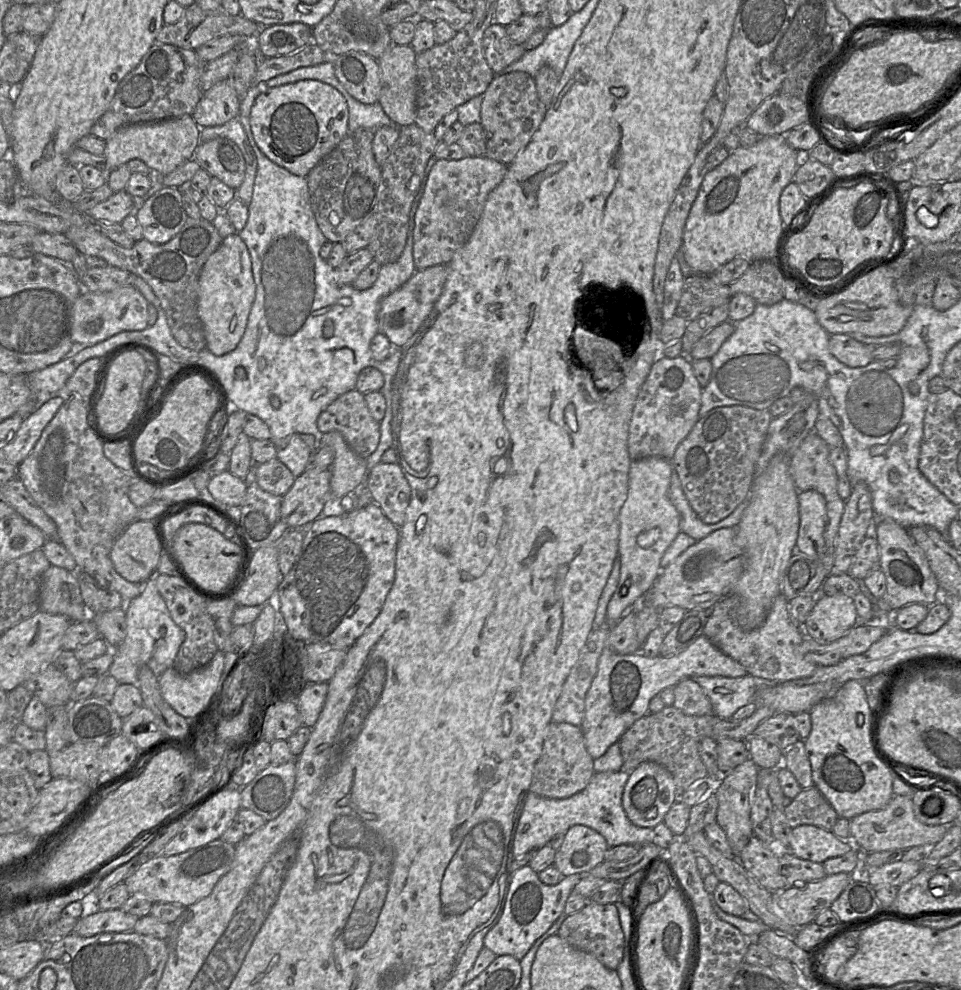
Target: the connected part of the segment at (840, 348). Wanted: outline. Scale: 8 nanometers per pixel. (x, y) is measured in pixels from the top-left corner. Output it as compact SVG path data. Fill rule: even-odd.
M832 334L829 336L830 352L843 364L851 368L868 365L873 359L875 346L863 344L848 334Z

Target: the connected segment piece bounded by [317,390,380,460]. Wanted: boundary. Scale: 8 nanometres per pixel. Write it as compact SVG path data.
M351 390L334 400L318 417L321 433L339 432L363 459L372 455L380 440L380 424L372 417L365 396Z

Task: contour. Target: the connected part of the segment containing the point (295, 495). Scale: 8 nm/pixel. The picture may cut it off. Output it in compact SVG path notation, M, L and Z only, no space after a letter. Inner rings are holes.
M308 467L282 496L281 516L288 529L306 526L323 512L330 493L330 468Z

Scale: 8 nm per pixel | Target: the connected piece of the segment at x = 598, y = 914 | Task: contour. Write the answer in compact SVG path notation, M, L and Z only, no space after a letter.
M589 901L581 910L568 915L557 933L570 946L595 956L605 967L617 970L624 953L624 933L614 904Z

